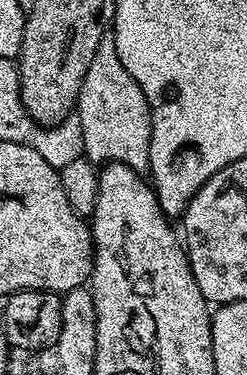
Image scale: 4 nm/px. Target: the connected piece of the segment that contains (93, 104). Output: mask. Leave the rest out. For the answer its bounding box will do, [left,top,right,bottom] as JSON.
[76,31,150,174]

